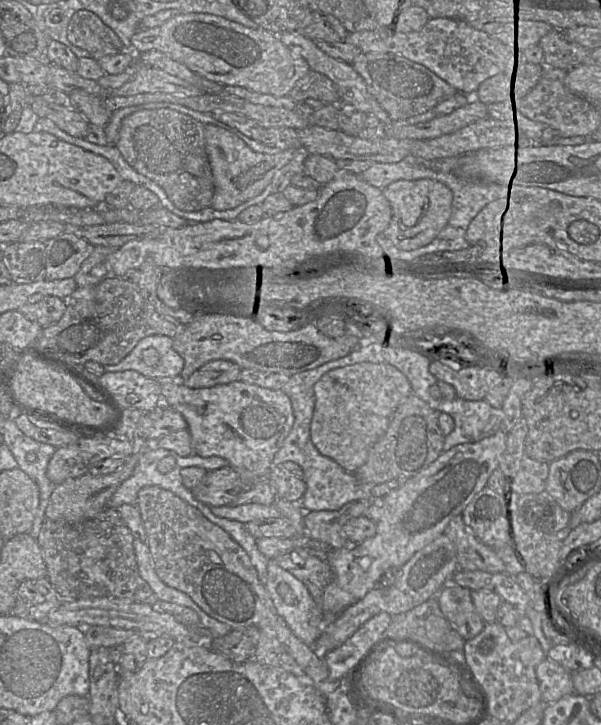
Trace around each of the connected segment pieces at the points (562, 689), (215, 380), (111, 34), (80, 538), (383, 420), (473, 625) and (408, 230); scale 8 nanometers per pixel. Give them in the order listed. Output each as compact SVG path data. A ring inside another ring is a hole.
M548 657L537 665L536 676L544 704L575 693L571 672Z
M213 360L183 381L189 388L208 388L221 384L228 384L240 380L241 368L227 360Z
M76 12L68 26L68 38L78 48L88 51L92 58L126 53L126 48L117 34L93 12Z
M108 506L95 517L78 524L45 519L37 542L47 567L48 578L61 597L114 597L155 604L158 597L138 570L134 539L117 509Z
M360 363L333 369L314 386L315 411L310 426L318 451L354 473L367 460L369 450L387 432L398 406L413 394L407 377L388 364Z
M451 580L434 597L445 617L466 640L476 637L485 622L475 609L472 589L460 586Z
M401 180L382 190L392 209L392 219L383 235L405 251L430 244L448 225L453 214L454 196L451 189L436 180Z

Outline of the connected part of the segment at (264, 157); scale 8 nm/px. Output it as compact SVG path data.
M205 126L206 149L215 183L212 208L219 211L230 210L259 196L277 175L283 175L291 165L300 165L310 155L301 147L296 150L284 150L277 155L254 151L244 140L221 127Z

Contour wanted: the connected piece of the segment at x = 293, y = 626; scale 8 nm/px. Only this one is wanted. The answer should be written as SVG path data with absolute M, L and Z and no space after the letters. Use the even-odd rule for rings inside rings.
M271 558L268 560L265 587L277 613L292 632L305 644L314 646L322 633L324 616L305 583ZM280 583L286 583L292 589L296 596L294 604L285 603L278 594L277 586Z

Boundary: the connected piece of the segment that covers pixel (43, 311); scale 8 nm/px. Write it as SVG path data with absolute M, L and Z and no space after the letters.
M46 295L36 303L21 306L18 311L45 329L57 323L66 309L67 301L56 296Z

